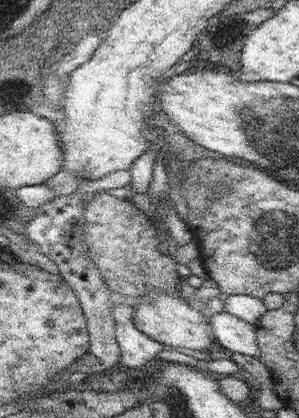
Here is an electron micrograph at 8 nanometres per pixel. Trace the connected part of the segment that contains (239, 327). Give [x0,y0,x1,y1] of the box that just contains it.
[209,312,260,359]

